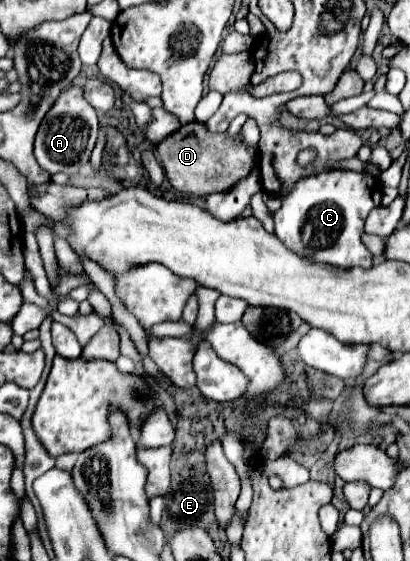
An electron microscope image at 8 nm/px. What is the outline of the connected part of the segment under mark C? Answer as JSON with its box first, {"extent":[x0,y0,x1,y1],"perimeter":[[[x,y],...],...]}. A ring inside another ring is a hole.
{"extent":[273,169,381,269],"perimeter":[[[333,169],[319,175],[311,175],[283,197],[283,205],[273,213],[275,235],[281,243],[301,257],[309,257],[315,263],[327,263],[333,267],[369,269],[373,257],[361,241],[363,223],[373,207],[381,203],[381,185],[375,177],[345,169]]]}

